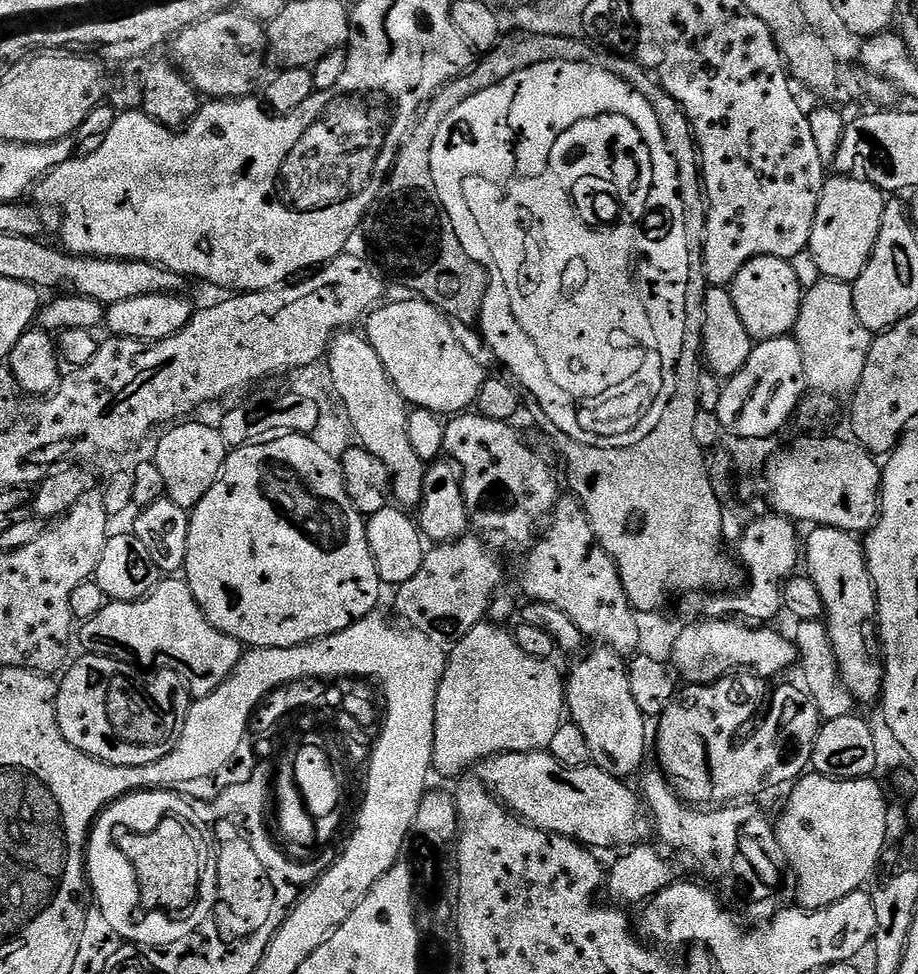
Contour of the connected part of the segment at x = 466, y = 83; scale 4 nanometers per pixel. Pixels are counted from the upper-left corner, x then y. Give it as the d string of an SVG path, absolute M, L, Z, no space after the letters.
M511 31L505 33L499 43L495 45L488 53L485 53L478 64L473 75L462 75L456 80L452 80L450 84L444 87L442 92L438 92L430 100L425 107L425 110L421 113L421 116L417 119L416 124L413 125L412 131L409 132L408 136L405 137L404 143L401 144L399 154L396 156L395 166L392 168L392 173L389 176L389 180L393 183L394 188L406 188L413 187L416 185L416 172L424 172L424 152L432 151L428 148L428 140L434 140L432 132L438 134L438 126L444 121L446 112L454 106L454 99L452 100L452 94L456 94L464 98L470 90L478 90L483 88L488 90L491 86L496 86L506 80L511 74L517 73L518 70L528 69L530 66L538 65L540 62L546 61L582 61L588 65L600 67L601 70L607 70L610 74L614 74L616 77L622 77L623 81L626 82L630 87L635 88L644 96L648 98L655 97L656 94L663 92L663 88L660 85L660 79L656 74L650 71L646 67L642 67L640 62L633 57L615 53L611 49L605 48L603 45L597 45L593 41L586 39L585 37L578 36L574 38L574 35L559 35L559 34L538 34L521 31Z

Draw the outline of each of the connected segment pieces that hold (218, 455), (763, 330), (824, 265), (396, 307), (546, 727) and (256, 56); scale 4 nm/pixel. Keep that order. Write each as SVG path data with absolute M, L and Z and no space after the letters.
M192 422L177 423L165 431L169 432L156 444L154 463L158 474L162 476L167 499L191 510L198 502L202 502L202 498L206 498L210 486L214 486L214 482L220 477L230 449L222 438L219 427L188 423Z
M763 256L762 258L754 258L750 262L746 262L746 266L742 266L742 270L738 270L738 274L732 279L730 285L730 291L734 298L734 307L738 309L738 318L742 318L742 326L746 326L746 334L752 336L753 341L759 342L761 340L773 340L779 336L789 335L795 329L798 322L798 310L800 309L800 298L802 295L802 284L800 288L800 276L792 269L793 265L789 261L782 258L770 258L769 256Z
M833 175L825 179L824 189L818 198L818 210L814 214L814 226L810 234L807 251L812 252L812 260L820 271L821 277L830 280L846 280L854 282L866 270L866 262L870 262L870 254L874 250L874 242L878 242L878 230L882 226L882 210L886 203L885 193L870 181L857 179L853 175Z
M408 299L412 300L381 303L366 320L367 338L382 358L386 374L409 405L437 414L460 414L471 409L486 379L483 366L460 345L452 320L444 312L427 300Z
M481 622L474 626L474 630L470 630L470 634L466 634L462 639L455 641L451 645L450 651L446 656L444 665L444 673L442 674L442 682L438 686L438 698L436 699L436 721L434 722L434 750L432 751L431 767L442 766L444 773L456 772L456 769L465 771L473 764L479 765L488 759L489 756L500 756L504 752L542 752L548 749L550 742L554 742L554 733L558 730L558 726L565 723L566 720L566 680L560 672L555 668L552 660L543 660L542 658L530 658L530 654L526 654L526 650L522 650L522 646L518 646L515 635L511 631L508 632L504 628L499 628L496 624L488 624L489 622Z
M243 10L219 12L186 30L171 41L171 59L188 77L197 93L208 98L230 100L251 96L265 79L264 56L268 52L266 28Z

